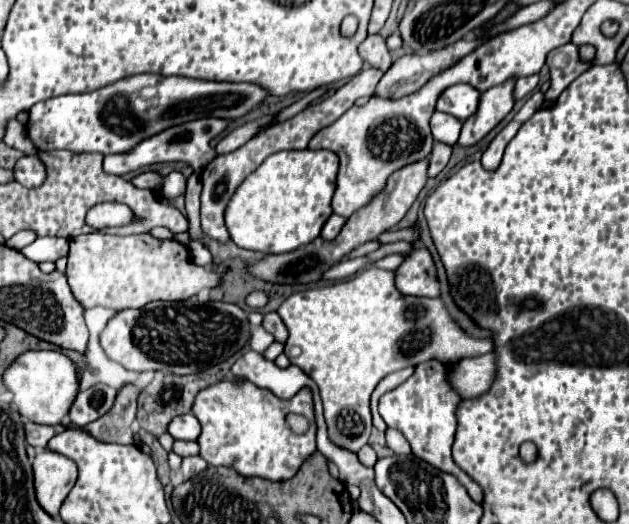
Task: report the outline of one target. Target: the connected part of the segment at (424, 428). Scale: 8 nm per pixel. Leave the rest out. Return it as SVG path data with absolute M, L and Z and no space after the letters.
M427 360L415 368L415 372L409 380L405 380L401 386L397 386L395 390L381 396L379 414L389 428L397 428L399 432L403 432L403 436L411 444L413 454L417 458L423 458L425 462L439 468L441 472L453 474L465 486L465 490L473 496L473 500L481 502L479 484L475 484L475 480L471 480L455 464L455 460L451 456L451 446L453 446L455 428L457 428L455 412L457 412L457 406L461 400L463 398L459 396L459 392L453 388L453 384L449 380L449 366L439 360Z

